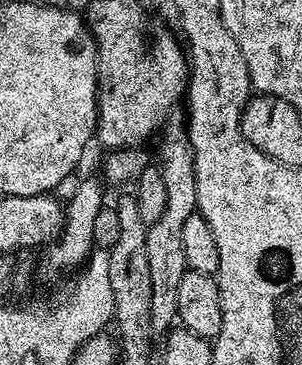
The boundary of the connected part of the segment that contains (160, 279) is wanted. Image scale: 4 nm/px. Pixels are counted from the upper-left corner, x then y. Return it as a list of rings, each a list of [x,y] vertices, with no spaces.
[[[184,139],[169,140],[165,144],[165,161],[159,165],[163,186],[167,186],[167,206],[159,222],[147,228],[147,263],[151,265],[151,326],[154,333],[165,334],[178,323],[177,303],[179,282],[187,270],[187,258],[183,254],[183,225],[197,211],[193,154]]]

